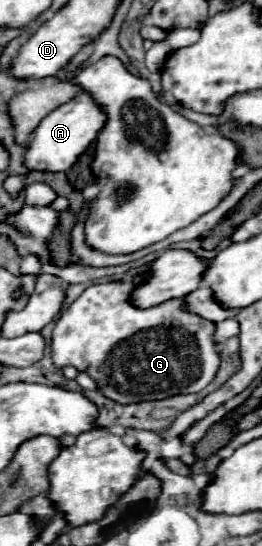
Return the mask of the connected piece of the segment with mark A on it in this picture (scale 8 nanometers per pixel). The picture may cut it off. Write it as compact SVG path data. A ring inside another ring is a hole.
M81 91L77 97L51 111L39 123L39 127L35 129L35 137L29 143L25 165L33 171L69 171L85 153L85 149L95 141L95 135L99 135L103 123L107 123L107 115L103 115L103 109L95 107L95 99Z

